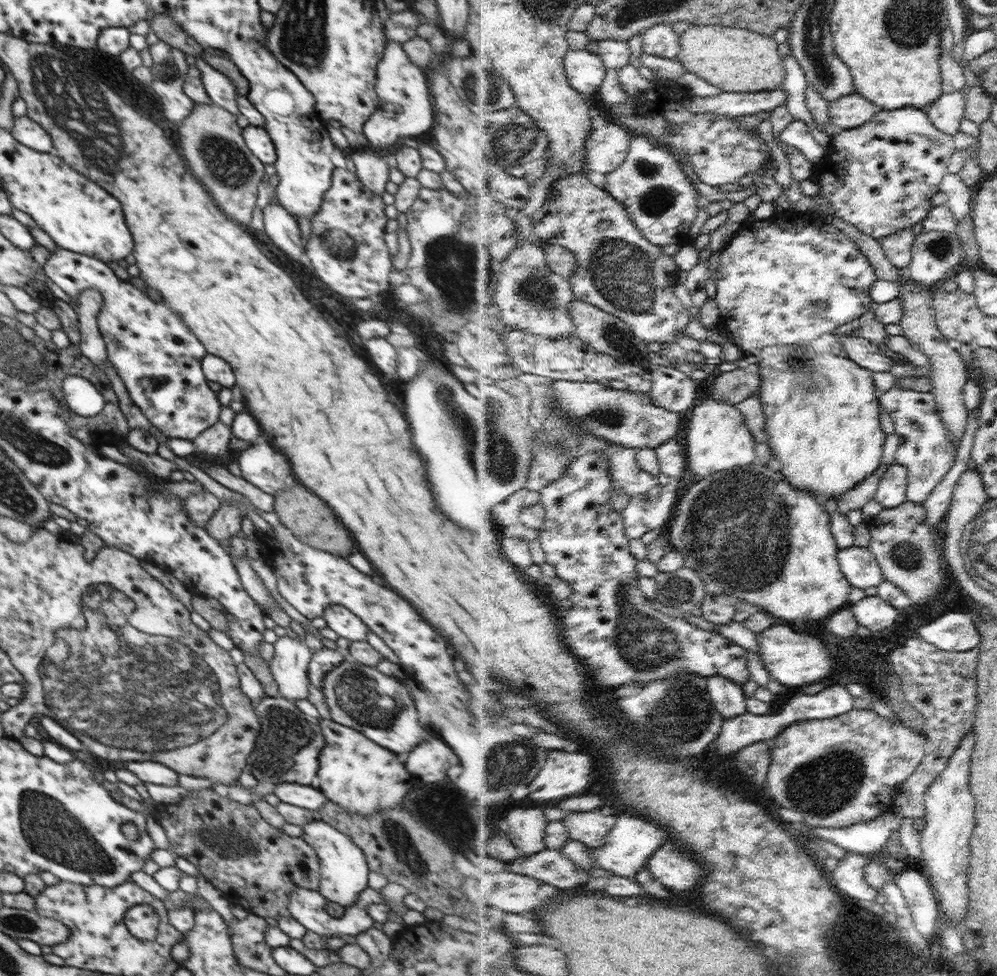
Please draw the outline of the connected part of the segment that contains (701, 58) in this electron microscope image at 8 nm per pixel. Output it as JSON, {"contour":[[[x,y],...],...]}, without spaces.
{"contour":[[[692,25],[682,37],[682,52],[679,57],[685,70],[700,75],[702,79],[718,86],[723,91],[734,93],[752,93],[774,91],[785,87],[788,80],[787,58],[780,54],[778,42],[774,37],[739,27],[721,25]]]}

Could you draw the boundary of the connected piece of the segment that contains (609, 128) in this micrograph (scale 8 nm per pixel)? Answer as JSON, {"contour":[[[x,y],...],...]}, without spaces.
{"contour":[[[609,120],[602,128],[594,129],[588,143],[586,171],[609,176],[628,161],[633,134],[623,124]]]}

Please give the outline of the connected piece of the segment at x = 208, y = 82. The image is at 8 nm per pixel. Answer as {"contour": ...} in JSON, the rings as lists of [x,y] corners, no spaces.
{"contour":[[[198,57],[196,66],[202,74],[202,84],[211,102],[238,116],[237,92],[232,80],[222,72],[214,70],[206,61]]]}

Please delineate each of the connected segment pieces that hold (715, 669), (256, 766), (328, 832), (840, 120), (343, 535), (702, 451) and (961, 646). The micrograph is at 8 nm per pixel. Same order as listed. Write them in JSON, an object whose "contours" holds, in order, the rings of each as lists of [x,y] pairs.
{"contours":[[[[602,450],[589,452],[574,461],[566,477],[545,486],[540,492],[547,518],[540,529],[539,540],[547,556],[547,564],[553,565],[557,575],[569,582],[575,590],[571,598],[573,607],[565,610],[563,615],[567,643],[575,655],[582,658],[584,664],[592,670],[592,678],[596,678],[596,692],[606,692],[612,686],[626,686],[632,682],[654,682],[681,672],[696,672],[707,677],[719,674],[745,685],[752,678],[747,648],[717,631],[703,630],[684,617],[672,618],[642,592],[639,561],[630,548],[632,540],[627,532],[627,520],[615,510],[615,504],[612,503],[614,490],[611,464]]],[[[264,696],[254,707],[260,719],[261,729],[254,750],[248,757],[246,769],[250,769],[258,782],[310,785],[317,775],[320,751],[325,745],[319,719],[304,714],[293,701],[282,696]]],[[[321,818],[302,826],[302,838],[316,851],[320,861],[320,882],[317,891],[328,901],[348,907],[355,904],[360,893],[368,887],[369,866],[363,850],[344,832],[336,830]]],[[[855,93],[831,104],[831,117],[835,130],[841,133],[868,124],[882,110],[871,99]]],[[[291,481],[288,488],[280,490],[274,498],[275,512],[282,525],[284,525],[283,530],[289,533],[291,537],[296,537],[302,544],[326,550],[326,552],[336,554],[336,556],[352,554],[354,542],[352,542],[348,530],[344,530],[344,526],[336,520],[332,510],[318,496],[308,492],[298,482]]],[[[708,391],[704,394],[693,410],[689,422],[687,436],[687,455],[689,456],[690,472],[698,472],[702,476],[735,469],[737,466],[754,465],[756,462],[756,446],[758,441],[746,415],[739,405],[720,402]]],[[[948,611],[940,615],[934,619],[934,622],[922,626],[922,628],[918,630],[918,636],[927,643],[932,643],[936,648],[945,651],[970,651],[977,648],[981,643],[981,635],[972,619],[972,613],[960,611]]]]}

